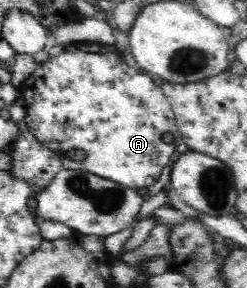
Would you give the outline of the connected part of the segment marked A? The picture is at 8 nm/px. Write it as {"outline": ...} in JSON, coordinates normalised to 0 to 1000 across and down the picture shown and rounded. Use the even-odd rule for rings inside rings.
{"outline":[[[352,146],[279,174],[255,170],[211,205],[158,222],[142,250],[65,306],[101,344],[97,420],[113,451],[174,507],[239,531],[263,587],[344,590],[538,656],[603,649],[636,632],[668,573],[688,566],[692,535],[737,493],[692,358],[664,333],[656,302],[628,295],[603,253],[514,226],[466,156]],[[664,458],[696,465],[704,490],[664,493]],[[296,514],[336,521],[344,549],[291,556],[267,545],[267,528]]]}

